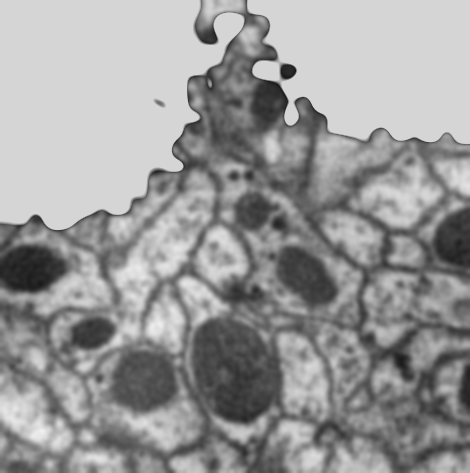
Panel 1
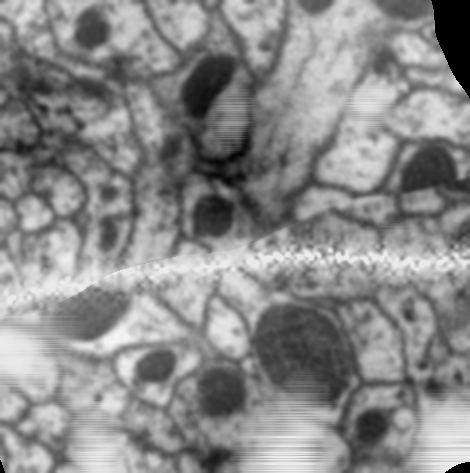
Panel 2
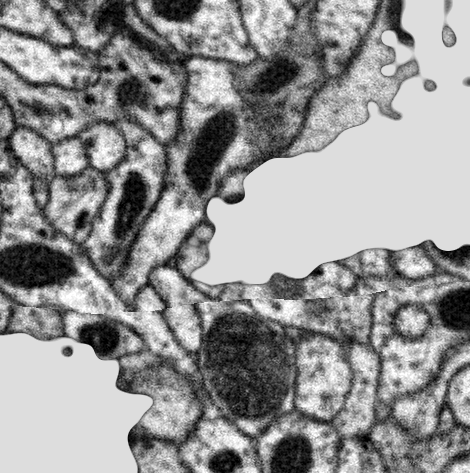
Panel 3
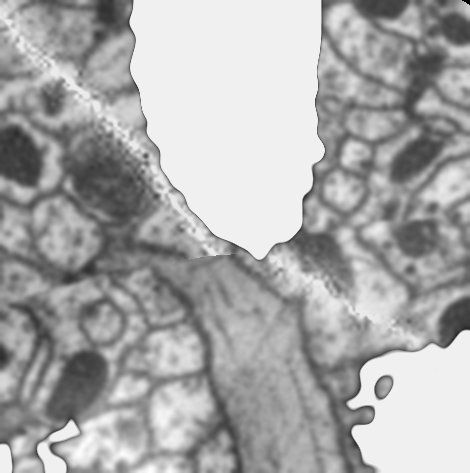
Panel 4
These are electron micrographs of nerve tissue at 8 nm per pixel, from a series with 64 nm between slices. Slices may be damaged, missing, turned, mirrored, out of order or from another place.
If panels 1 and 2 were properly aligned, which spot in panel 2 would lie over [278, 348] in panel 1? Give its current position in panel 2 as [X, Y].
[340, 323]

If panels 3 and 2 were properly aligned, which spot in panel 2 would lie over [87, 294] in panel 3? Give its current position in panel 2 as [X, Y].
[156, 324]

